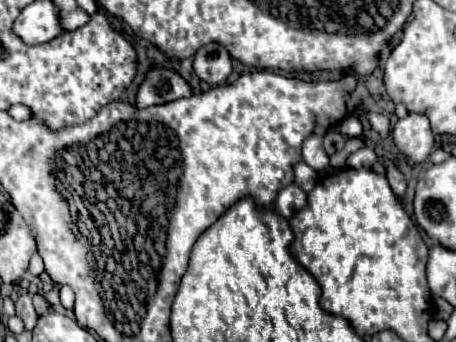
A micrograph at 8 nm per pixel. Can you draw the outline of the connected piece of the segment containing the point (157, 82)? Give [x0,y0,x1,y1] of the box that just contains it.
[137,70,191,108]

